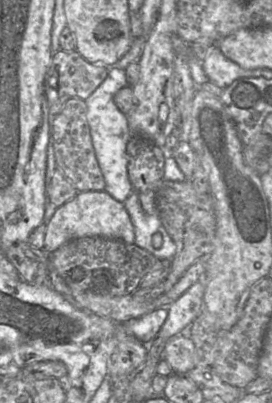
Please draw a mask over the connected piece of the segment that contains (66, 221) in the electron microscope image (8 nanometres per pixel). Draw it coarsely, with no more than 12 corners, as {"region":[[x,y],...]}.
{"region":[[81,191],[57,207],[44,251],[73,238],[135,241],[123,203]]}

